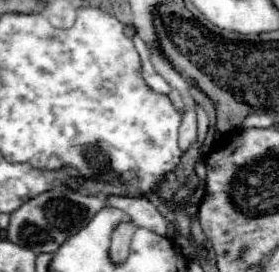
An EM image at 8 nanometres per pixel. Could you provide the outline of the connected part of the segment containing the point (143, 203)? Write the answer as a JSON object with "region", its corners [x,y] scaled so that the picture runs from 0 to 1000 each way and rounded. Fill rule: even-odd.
{"region":[[[394,721],[387,750],[459,779],[487,838],[527,838],[559,860],[581,860],[581,787],[545,757],[545,743],[523,721],[502,721],[502,728]]]}

